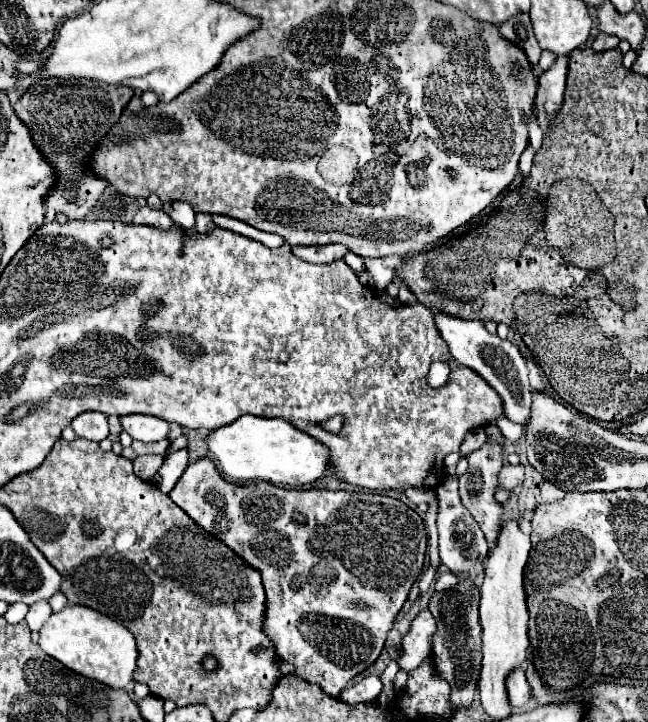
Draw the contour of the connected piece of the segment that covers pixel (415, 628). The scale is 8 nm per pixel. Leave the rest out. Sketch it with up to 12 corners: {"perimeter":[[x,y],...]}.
{"perimeter":[[420,612],[406,636],[398,668],[412,672],[432,650],[436,620]]}

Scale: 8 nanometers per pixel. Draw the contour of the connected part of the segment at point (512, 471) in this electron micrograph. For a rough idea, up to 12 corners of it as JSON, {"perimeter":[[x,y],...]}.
{"perimeter":[[524,464],[500,470],[498,484],[514,490],[524,482]]}

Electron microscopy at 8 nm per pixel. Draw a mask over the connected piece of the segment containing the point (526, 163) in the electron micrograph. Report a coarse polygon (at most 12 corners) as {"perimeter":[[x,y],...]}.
{"perimeter":[[532,148],[522,154],[520,158],[520,176],[526,180],[530,176]]}

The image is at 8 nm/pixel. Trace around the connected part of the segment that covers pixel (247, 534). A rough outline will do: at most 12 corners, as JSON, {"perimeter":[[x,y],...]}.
{"perimeter":[[222,480],[170,498],[262,572],[266,634],[338,698],[424,568],[422,516]]}

